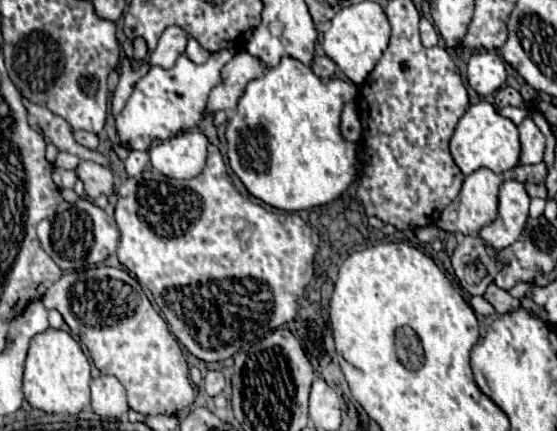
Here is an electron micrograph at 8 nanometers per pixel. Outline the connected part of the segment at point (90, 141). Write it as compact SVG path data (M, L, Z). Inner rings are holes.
M76 131L74 137L76 137L76 141L78 141L80 145L84 145L84 147L88 147L88 149L96 149L96 147L100 145L98 135L96 135L96 133L90 133L90 131Z

